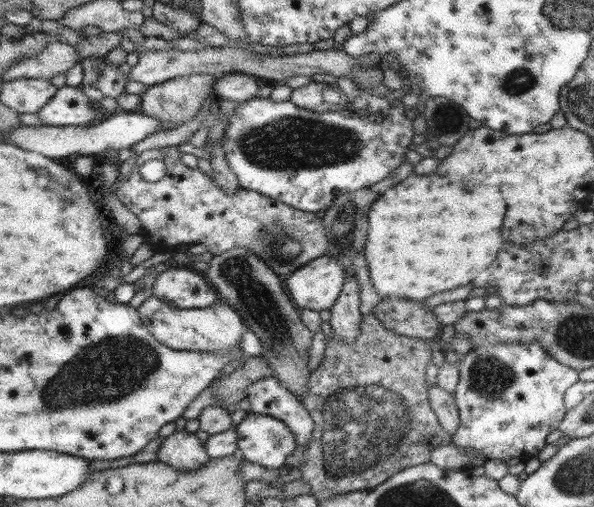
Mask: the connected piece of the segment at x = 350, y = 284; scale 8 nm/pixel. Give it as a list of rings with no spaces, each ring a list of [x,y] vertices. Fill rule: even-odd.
[[[356,276],[346,277],[342,292],[332,306],[330,326],[343,343],[351,343],[360,332],[362,314],[360,306],[360,283]]]

